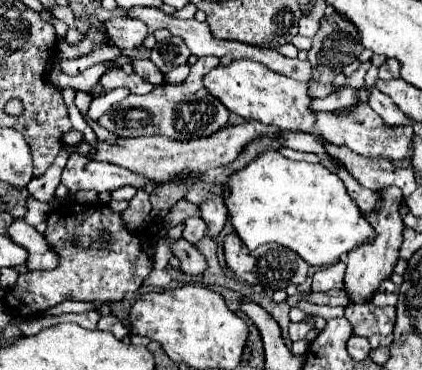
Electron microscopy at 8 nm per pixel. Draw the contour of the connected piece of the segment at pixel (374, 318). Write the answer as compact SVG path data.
M372 302L346 307L345 318L353 326L353 334L371 340L371 348L391 346L395 328L395 308L379 308Z

